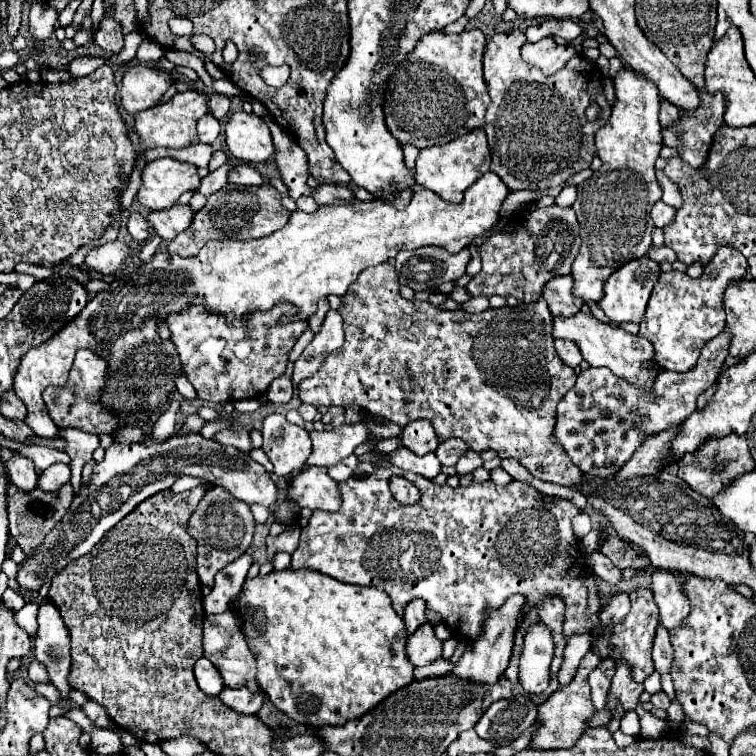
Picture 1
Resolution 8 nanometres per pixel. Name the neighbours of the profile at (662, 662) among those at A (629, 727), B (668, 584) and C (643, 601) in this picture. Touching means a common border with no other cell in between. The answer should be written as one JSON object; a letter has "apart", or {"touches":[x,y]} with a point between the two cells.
{"A":"apart","B":{"touches":[664,627]},"C":{"touches":[652,648]}}

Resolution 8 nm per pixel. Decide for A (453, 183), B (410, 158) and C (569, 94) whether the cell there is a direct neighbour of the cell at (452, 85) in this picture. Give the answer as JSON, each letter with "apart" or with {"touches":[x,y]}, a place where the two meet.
{"A":{"touches":[452,140]},"B":{"touches":[413,145]},"C":{"touches":[485,83]}}

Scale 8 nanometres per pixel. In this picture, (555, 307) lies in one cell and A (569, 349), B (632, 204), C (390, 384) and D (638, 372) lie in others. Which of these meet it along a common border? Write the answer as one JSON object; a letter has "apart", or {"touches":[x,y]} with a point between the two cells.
{"A":"apart","B":{"touches":[573,289]},"C":{"touches":[547,306]},"D":{"touches":[567,316]}}

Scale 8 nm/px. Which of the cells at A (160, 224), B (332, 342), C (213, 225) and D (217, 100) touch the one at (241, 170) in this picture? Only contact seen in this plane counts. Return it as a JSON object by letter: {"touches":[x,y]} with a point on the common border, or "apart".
{"A":"apart","B":"apart","C":{"touches":[245,185]},"D":"apart"}

